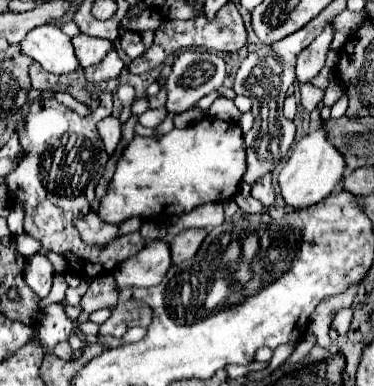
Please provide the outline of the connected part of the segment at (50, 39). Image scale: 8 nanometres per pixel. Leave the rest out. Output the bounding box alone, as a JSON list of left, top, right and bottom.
[21,24,79,74]

